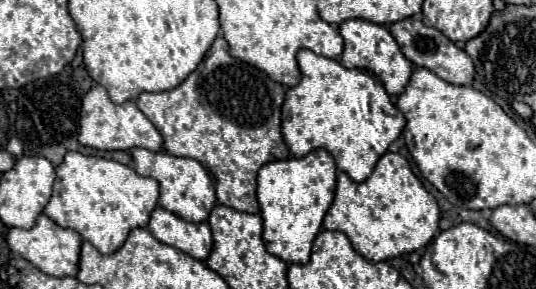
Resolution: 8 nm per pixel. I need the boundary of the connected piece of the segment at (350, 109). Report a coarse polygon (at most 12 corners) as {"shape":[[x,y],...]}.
{"shape":[[299,50],[281,108],[293,156],[363,182],[405,128],[381,80]]}

